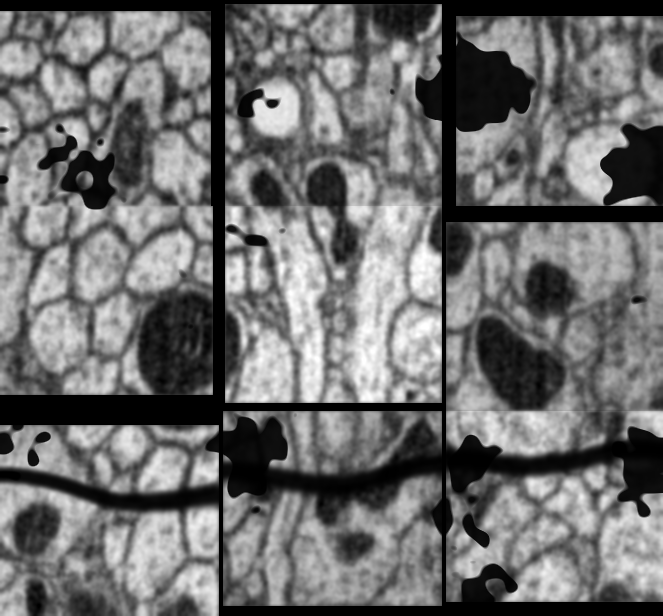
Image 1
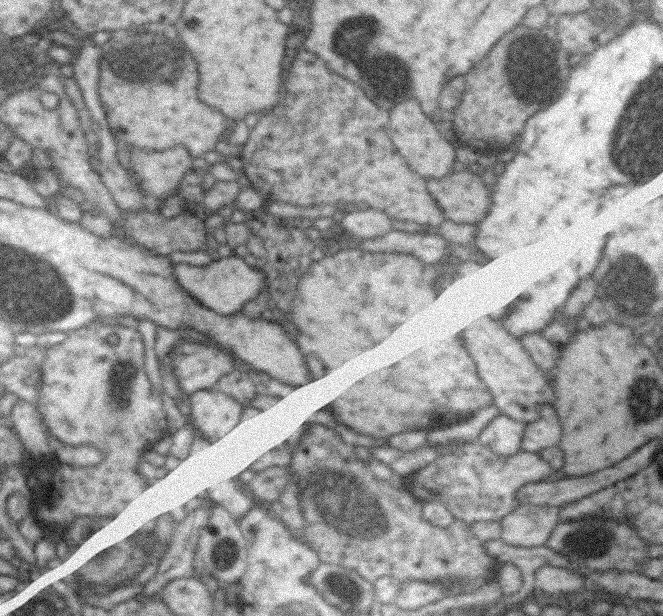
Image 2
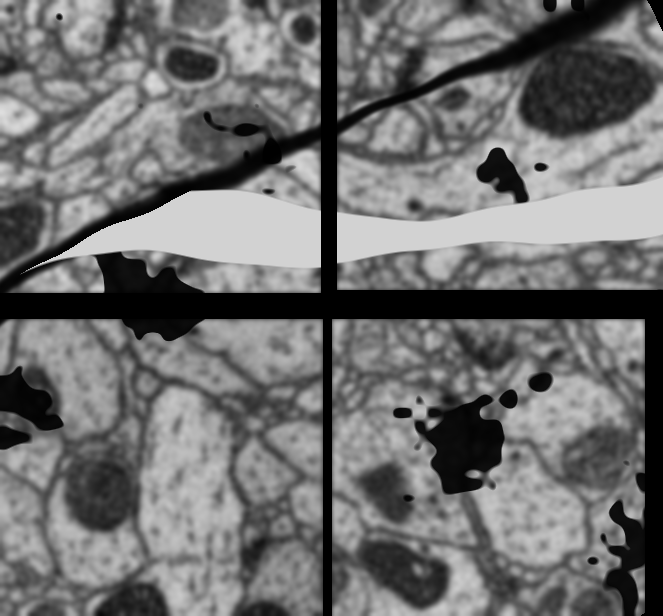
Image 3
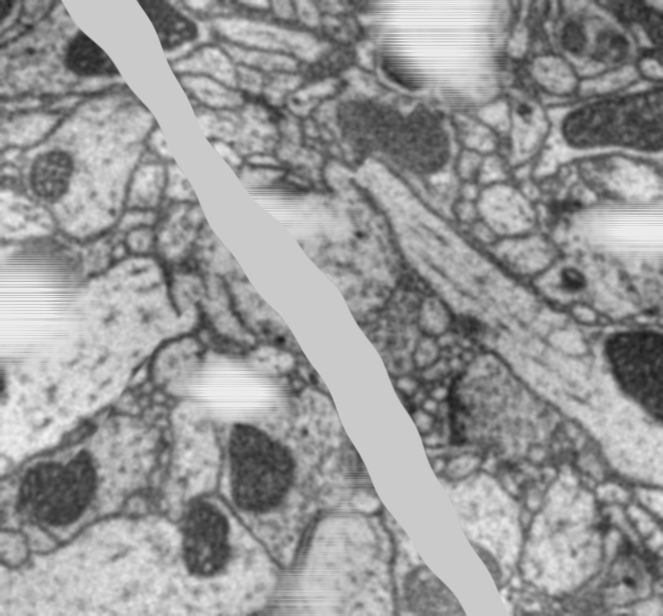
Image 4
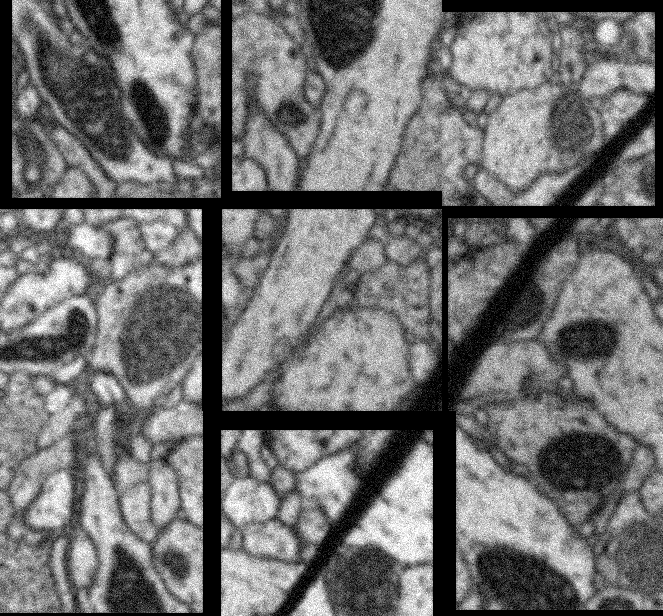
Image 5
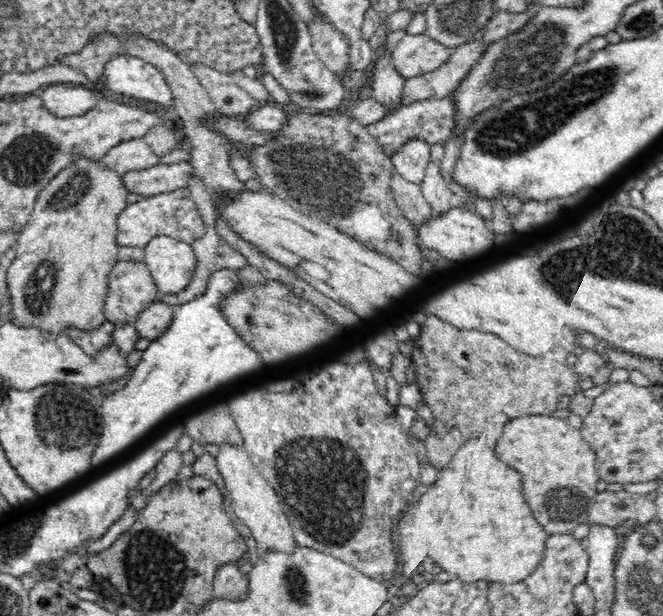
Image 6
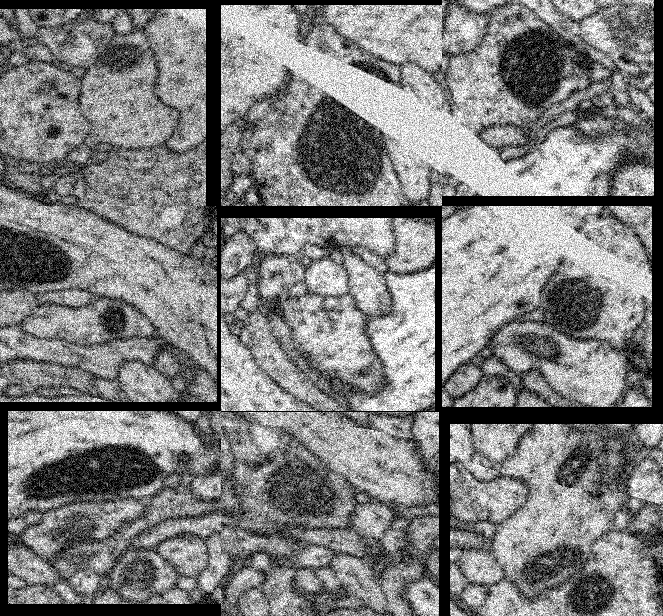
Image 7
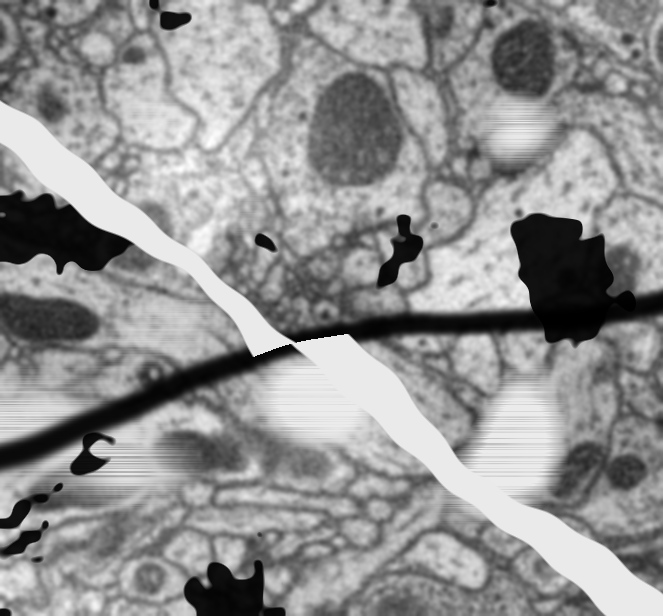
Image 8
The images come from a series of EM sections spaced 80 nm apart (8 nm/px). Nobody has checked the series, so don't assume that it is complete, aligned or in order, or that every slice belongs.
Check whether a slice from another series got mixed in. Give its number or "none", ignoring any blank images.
1

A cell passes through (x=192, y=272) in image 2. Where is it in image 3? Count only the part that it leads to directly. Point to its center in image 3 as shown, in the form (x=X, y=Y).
(x=440, y=258)

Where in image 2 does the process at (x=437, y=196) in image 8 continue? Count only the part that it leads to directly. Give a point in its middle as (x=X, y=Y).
(x=462, y=208)

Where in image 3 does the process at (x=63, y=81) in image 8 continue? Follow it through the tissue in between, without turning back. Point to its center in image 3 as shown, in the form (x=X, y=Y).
(x=632, y=339)

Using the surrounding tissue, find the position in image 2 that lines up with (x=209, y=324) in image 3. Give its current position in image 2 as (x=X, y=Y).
(x=442, y=370)

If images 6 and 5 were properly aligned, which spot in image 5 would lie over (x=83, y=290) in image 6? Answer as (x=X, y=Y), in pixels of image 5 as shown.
(x=276, y=585)

